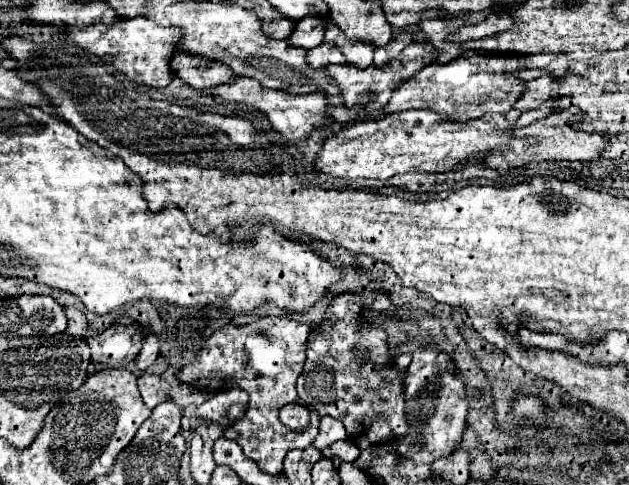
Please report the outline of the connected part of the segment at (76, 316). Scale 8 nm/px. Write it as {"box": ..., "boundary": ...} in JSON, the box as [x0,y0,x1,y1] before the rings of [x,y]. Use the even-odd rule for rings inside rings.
{"box":[65,308,87,338],"boundary":[[[65,308],[65,314],[67,314],[67,320],[69,320],[67,332],[71,336],[83,338],[83,334],[87,330],[87,318],[85,318],[85,314],[81,310],[77,310],[77,308]]]}

